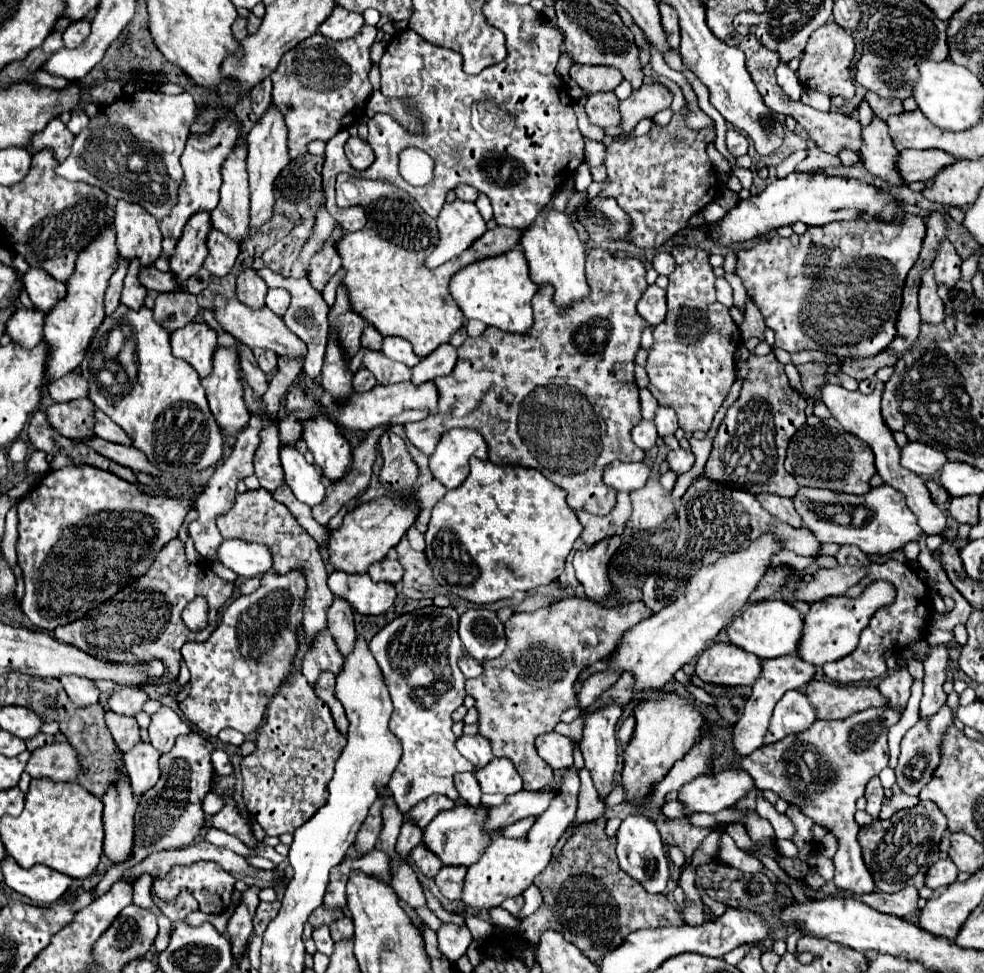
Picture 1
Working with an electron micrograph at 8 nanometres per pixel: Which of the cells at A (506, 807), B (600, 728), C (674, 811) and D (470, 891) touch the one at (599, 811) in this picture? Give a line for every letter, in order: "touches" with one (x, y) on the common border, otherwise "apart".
A: apart
B: touches (593, 784)
C: apart
D: touches (576, 805)

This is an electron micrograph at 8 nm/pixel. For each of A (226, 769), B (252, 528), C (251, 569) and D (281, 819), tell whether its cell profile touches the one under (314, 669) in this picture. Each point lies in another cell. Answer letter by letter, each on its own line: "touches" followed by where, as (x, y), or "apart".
A: apart
B: touches (315, 633)
C: apart
D: touches (306, 678)

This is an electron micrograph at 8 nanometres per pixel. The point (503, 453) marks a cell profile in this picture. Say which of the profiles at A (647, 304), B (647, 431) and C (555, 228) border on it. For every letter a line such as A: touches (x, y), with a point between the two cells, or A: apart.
A: touches (637, 310)
B: touches (633, 441)
C: touches (575, 300)

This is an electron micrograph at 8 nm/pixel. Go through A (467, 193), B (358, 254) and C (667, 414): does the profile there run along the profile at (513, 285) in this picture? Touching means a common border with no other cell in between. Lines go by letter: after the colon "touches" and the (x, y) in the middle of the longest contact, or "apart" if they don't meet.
A: apart
B: touches (463, 267)
C: apart

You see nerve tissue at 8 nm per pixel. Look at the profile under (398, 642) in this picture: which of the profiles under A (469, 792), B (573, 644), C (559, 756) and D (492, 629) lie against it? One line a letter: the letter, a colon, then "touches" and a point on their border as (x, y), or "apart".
A: touches (455, 784)
B: touches (464, 686)
C: apart
D: touches (458, 634)

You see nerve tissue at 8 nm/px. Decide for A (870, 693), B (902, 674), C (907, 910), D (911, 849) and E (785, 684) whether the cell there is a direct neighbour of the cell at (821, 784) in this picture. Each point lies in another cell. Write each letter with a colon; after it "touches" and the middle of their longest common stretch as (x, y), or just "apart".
A: touches (851, 715)
B: touches (894, 708)
C: touches (867, 893)
D: touches (864, 861)
E: touches (751, 752)

